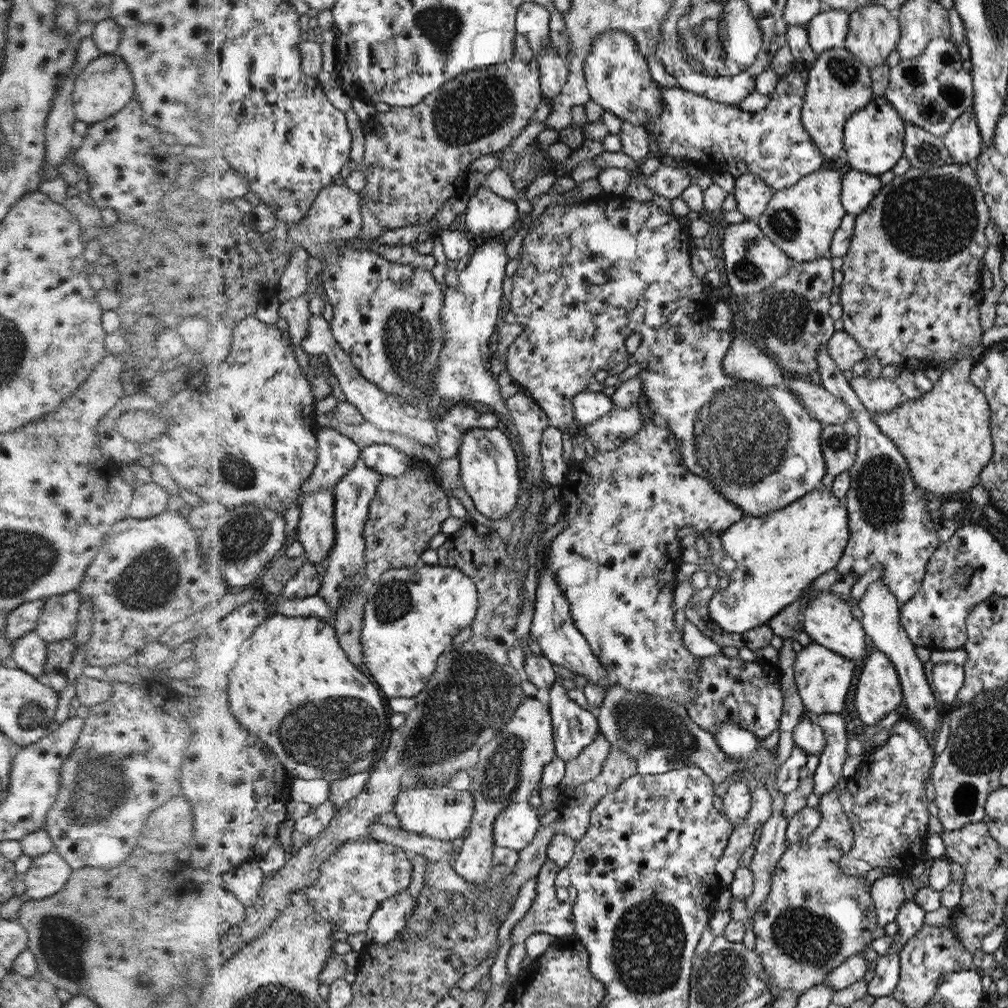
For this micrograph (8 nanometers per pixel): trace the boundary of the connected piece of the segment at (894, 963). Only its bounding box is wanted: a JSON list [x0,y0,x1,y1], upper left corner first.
[867,950,900,997]

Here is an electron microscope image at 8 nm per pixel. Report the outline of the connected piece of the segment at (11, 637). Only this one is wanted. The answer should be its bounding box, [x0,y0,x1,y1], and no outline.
[5,598,45,642]

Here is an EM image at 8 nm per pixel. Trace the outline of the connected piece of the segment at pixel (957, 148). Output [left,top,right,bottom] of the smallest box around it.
[943,108,984,165]

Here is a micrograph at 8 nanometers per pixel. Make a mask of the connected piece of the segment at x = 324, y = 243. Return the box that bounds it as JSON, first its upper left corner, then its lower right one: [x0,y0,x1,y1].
[288,182,364,264]

